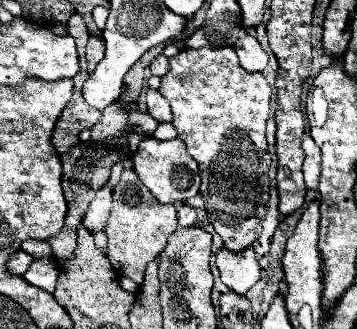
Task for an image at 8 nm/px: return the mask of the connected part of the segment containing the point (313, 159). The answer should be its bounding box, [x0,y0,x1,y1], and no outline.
[302,138,320,190]

